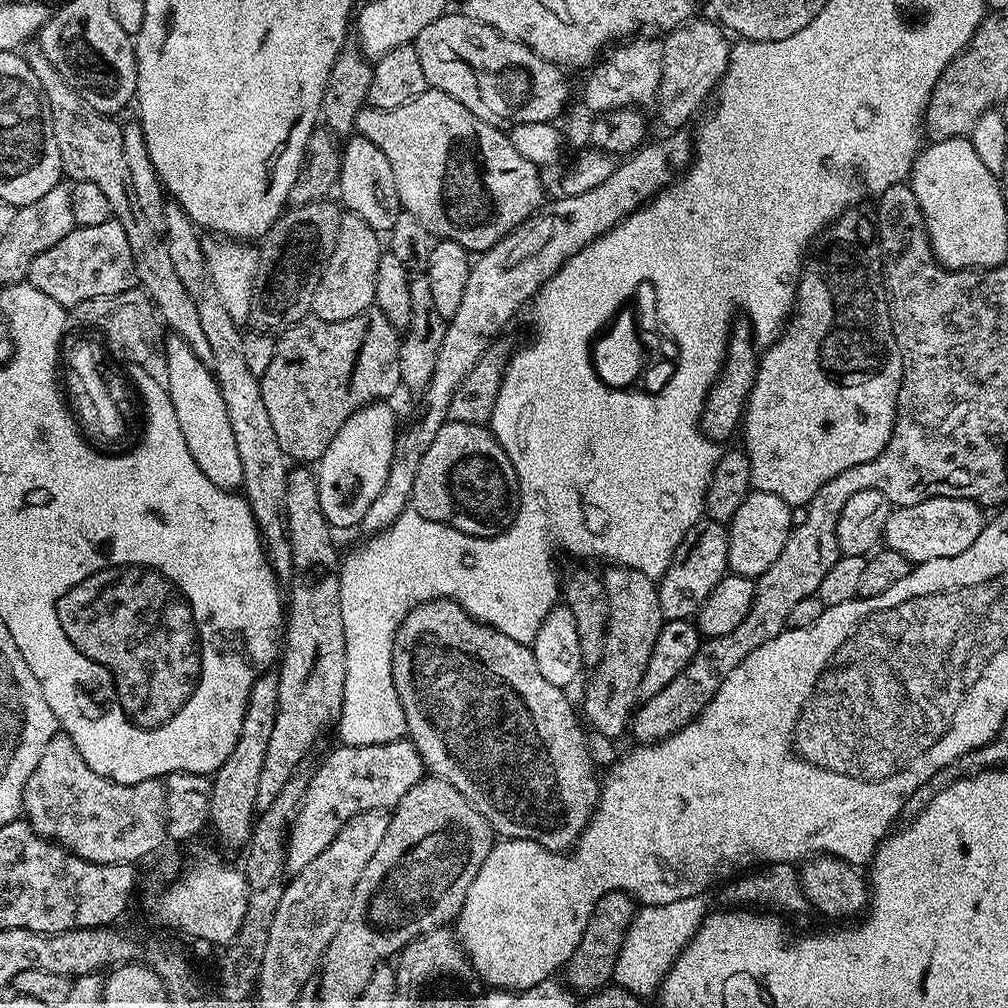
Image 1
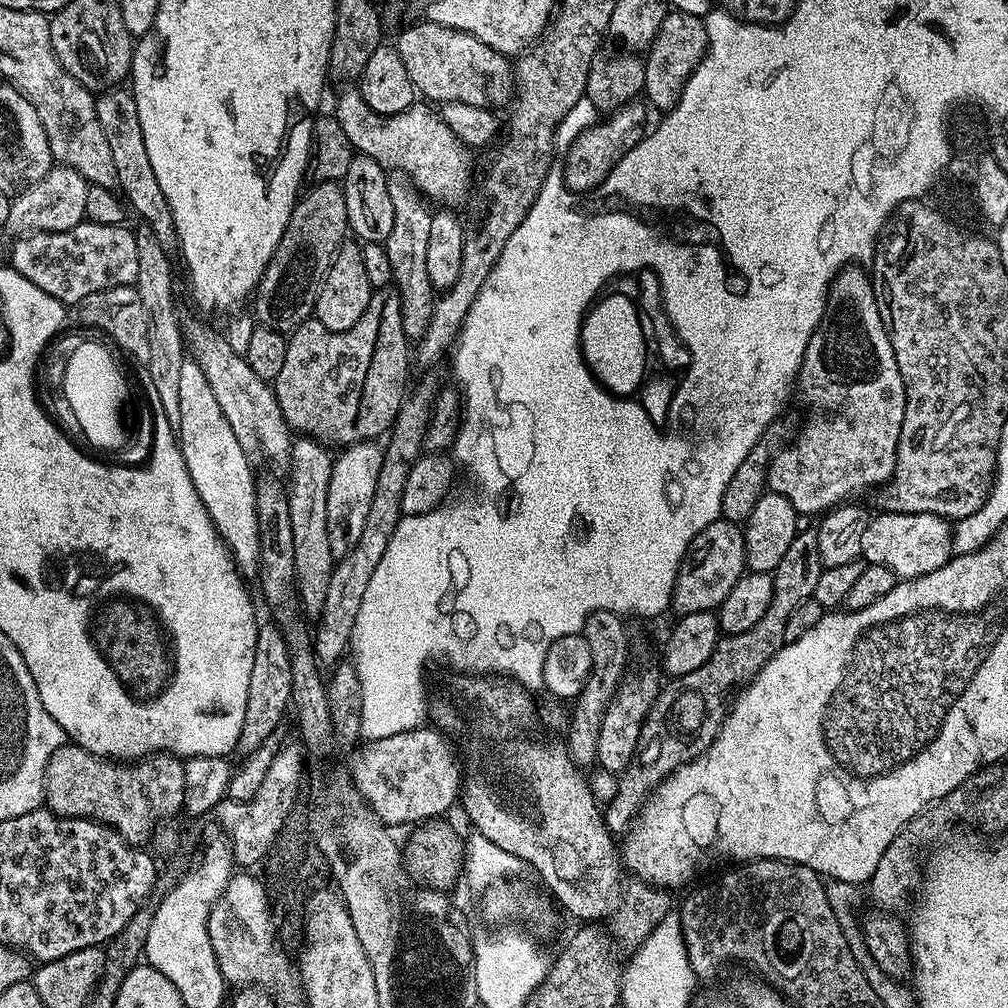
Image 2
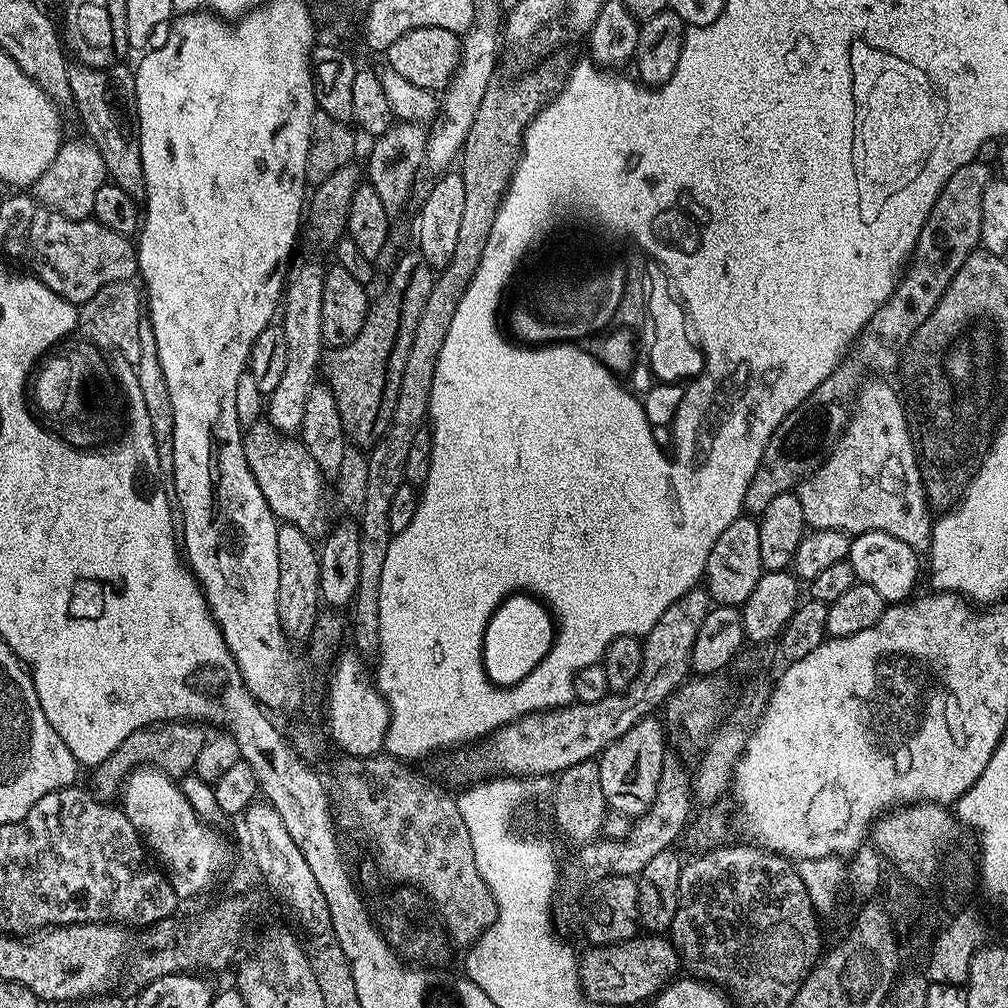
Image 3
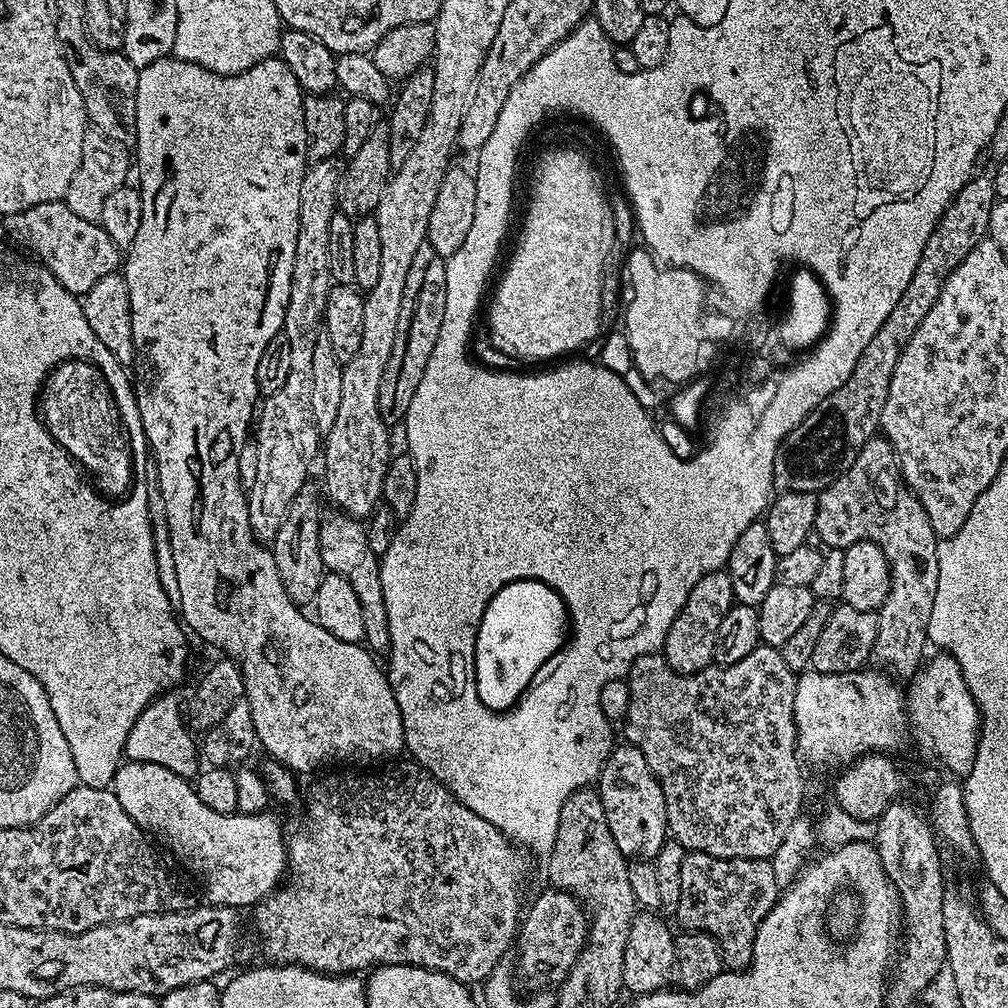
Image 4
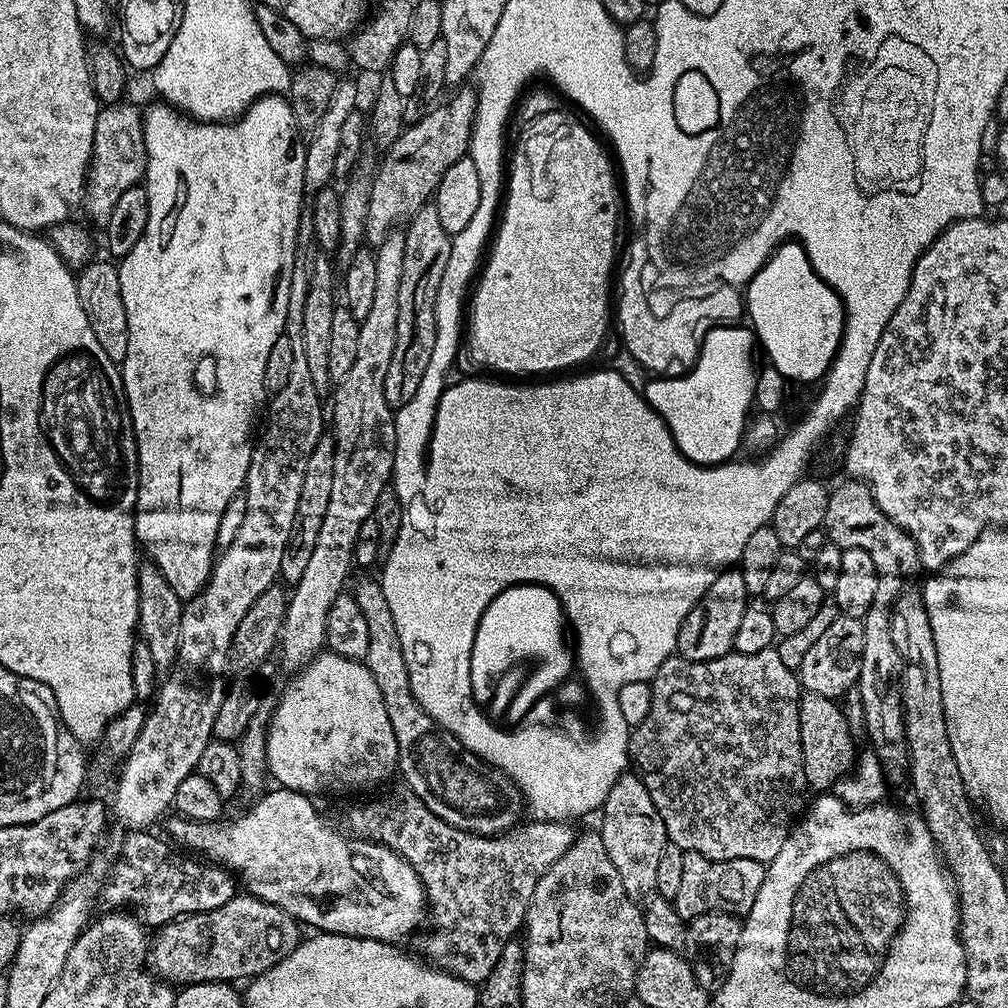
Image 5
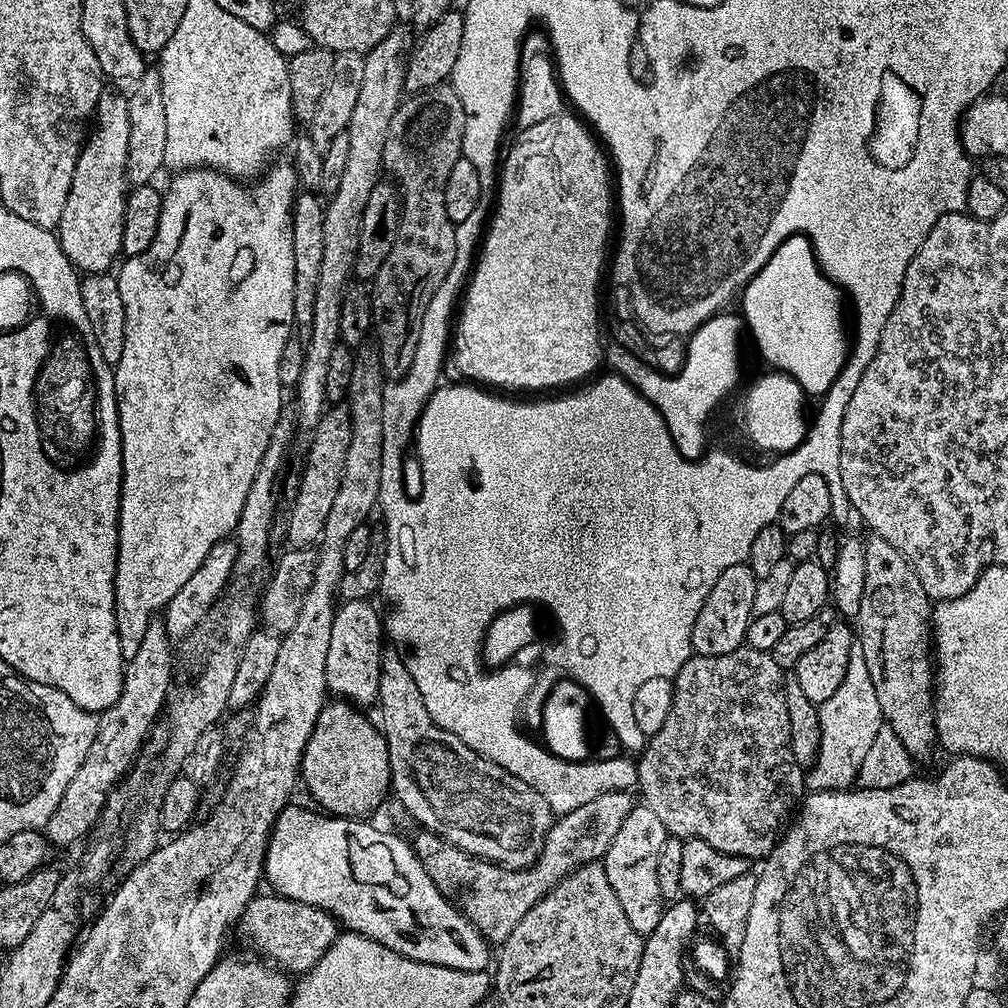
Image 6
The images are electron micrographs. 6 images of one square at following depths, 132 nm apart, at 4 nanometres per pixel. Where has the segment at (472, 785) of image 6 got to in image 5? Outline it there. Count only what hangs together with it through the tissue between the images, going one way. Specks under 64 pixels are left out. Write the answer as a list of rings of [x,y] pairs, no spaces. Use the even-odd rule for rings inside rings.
[[[379,579],[360,580],[354,595],[366,618],[370,634],[370,646],[366,646],[363,664],[374,674],[382,702],[386,702],[386,714],[394,729],[394,742],[398,742],[398,772],[406,783],[407,791],[414,793],[438,818],[450,822],[450,826],[473,832],[479,836],[498,836],[513,831],[525,819],[526,801],[505,772],[487,764],[472,753],[454,734],[450,734],[414,698],[410,690],[410,670],[406,670],[406,654],[402,654],[402,642],[398,639],[398,626],[394,626],[394,614],[382,594]]]

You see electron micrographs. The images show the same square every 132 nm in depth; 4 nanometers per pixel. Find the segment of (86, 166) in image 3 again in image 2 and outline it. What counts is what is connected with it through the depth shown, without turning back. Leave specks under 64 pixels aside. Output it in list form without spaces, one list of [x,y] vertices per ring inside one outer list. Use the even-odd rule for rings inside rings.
[[[54,166],[37,184],[32,184],[12,200],[7,231],[15,234],[29,232],[61,232],[85,223],[86,194],[90,184],[78,170]]]

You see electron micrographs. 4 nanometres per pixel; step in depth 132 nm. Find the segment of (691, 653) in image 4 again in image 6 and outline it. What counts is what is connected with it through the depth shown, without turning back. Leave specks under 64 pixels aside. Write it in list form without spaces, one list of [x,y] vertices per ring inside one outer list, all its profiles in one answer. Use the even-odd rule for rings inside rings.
[[[746,562],[722,570],[722,578],[714,582],[714,590],[710,590],[706,602],[702,602],[702,610],[698,610],[698,618],[694,622],[692,651],[695,655],[721,656],[745,647],[746,630],[753,618],[756,582],[756,575]]]

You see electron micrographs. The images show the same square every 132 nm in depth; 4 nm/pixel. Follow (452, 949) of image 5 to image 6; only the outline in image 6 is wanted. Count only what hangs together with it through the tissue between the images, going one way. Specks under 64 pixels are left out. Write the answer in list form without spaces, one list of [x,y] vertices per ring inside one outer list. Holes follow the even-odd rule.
[[[628,790],[599,793],[598,798],[585,800],[578,810],[557,815],[540,855],[530,868],[513,870],[493,864],[491,860],[472,856],[449,840],[443,840],[438,833],[427,830],[417,831],[414,839],[416,857],[423,862],[425,873],[441,894],[449,898],[460,896],[458,907],[465,918],[481,932],[489,945],[499,946],[510,938],[510,930],[526,918],[526,910],[533,908],[563,876],[584,863],[603,861],[610,850],[610,842],[614,842],[618,830],[622,830],[622,822],[626,822],[626,814],[630,814],[634,806],[632,794]]]

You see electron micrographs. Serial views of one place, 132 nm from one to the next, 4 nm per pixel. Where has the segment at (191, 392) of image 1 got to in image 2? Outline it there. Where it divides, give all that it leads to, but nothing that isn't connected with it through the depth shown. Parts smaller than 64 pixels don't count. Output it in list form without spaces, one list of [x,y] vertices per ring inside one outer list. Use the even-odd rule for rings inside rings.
[[[205,391],[203,395],[197,400],[191,400],[188,394],[182,396],[178,443],[184,455],[190,478],[214,522],[214,526],[220,532],[225,544],[228,545],[232,559],[245,573],[255,573],[260,563],[260,522],[256,509],[257,477],[252,476],[252,468],[248,465],[251,464],[250,457],[244,453],[242,446],[238,446],[238,438],[234,438],[234,430],[230,430],[230,422],[226,422],[226,414],[222,414],[222,406],[218,406],[212,392]]]

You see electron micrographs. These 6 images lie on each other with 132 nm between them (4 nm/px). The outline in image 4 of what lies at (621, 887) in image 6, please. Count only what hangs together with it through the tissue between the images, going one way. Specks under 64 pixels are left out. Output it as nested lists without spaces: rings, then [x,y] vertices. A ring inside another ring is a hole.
[[[627,742],[613,747],[600,771],[598,791],[606,810],[606,822],[618,850],[626,858],[654,858],[669,835],[666,798],[658,778],[650,770],[642,750]]]

